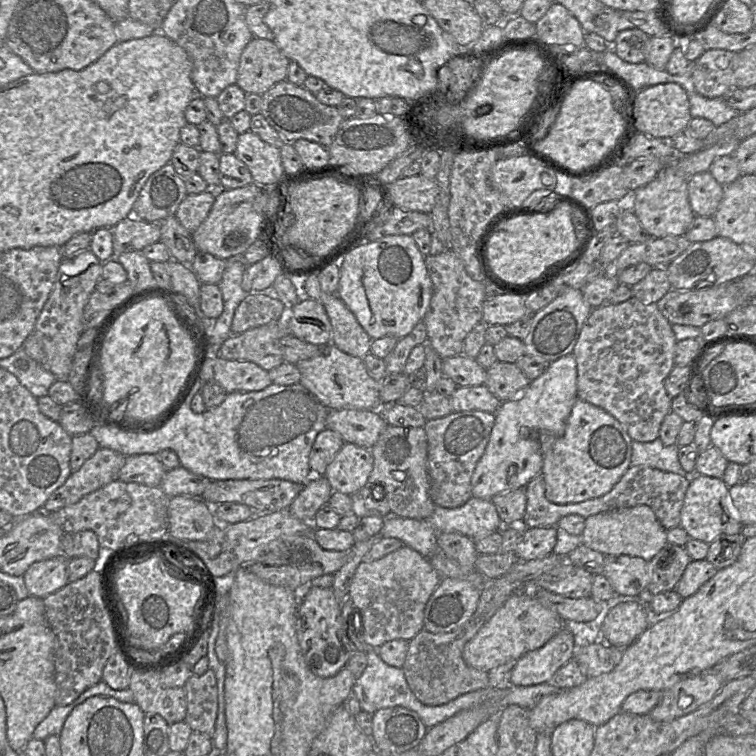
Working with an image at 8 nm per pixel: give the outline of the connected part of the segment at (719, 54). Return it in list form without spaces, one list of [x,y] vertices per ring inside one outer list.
[[[706,49],[695,61],[689,61],[694,62],[692,79],[696,92],[707,98],[717,98],[724,96],[727,92],[734,89],[736,53],[725,49]]]

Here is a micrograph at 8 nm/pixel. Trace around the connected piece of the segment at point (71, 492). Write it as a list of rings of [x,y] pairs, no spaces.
[[[99,448],[82,467],[72,472],[43,506],[44,512],[53,512],[79,502],[86,495],[118,480],[126,456],[108,448]]]

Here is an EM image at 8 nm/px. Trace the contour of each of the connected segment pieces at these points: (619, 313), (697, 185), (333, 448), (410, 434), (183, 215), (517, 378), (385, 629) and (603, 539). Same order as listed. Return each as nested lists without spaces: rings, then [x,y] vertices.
[[[631,297],[619,304],[603,304],[593,308],[585,321],[573,349],[577,363],[577,395],[615,417],[632,440],[652,442],[659,438],[661,424],[672,411],[672,399],[666,392],[665,380],[675,366],[677,339],[672,325],[659,311],[656,303],[644,303]]]
[[[707,172],[697,173],[688,179],[688,198],[695,215],[713,217],[724,194],[724,187]]]
[[[329,428],[322,430],[316,437],[310,457],[309,466],[315,476],[324,476],[328,465],[345,444],[341,435]]]
[[[387,425],[370,451],[374,467],[368,485],[381,485],[386,490],[392,515],[412,519],[431,516],[435,503],[430,495],[428,441],[424,428]]]
[[[207,190],[199,194],[187,194],[174,216],[192,234],[208,216],[216,196],[217,193]]]
[[[497,362],[487,370],[485,386],[503,402],[517,397],[530,382],[516,363]]]
[[[403,545],[381,559],[362,561],[349,588],[349,598],[360,610],[365,623],[365,645],[378,649],[392,640],[411,641],[424,629],[424,611],[441,577],[429,560]]]
[[[637,505],[587,517],[581,540],[587,547],[604,555],[628,555],[650,561],[667,544],[667,530],[649,506]]]

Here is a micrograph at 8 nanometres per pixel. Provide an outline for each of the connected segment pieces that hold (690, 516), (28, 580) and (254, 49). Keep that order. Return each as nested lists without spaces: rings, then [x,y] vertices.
[[[690,475],[690,485],[685,494],[680,514],[680,525],[690,536],[708,544],[717,537],[725,535],[739,535],[743,524],[738,520],[732,509],[728,489],[729,487],[722,478],[709,477],[705,475]]]
[[[58,555],[34,562],[23,575],[29,595],[45,598],[64,587],[68,581],[68,558]]]
[[[253,37],[240,56],[236,85],[245,93],[262,95],[276,83],[287,79],[289,63],[274,41]]]

